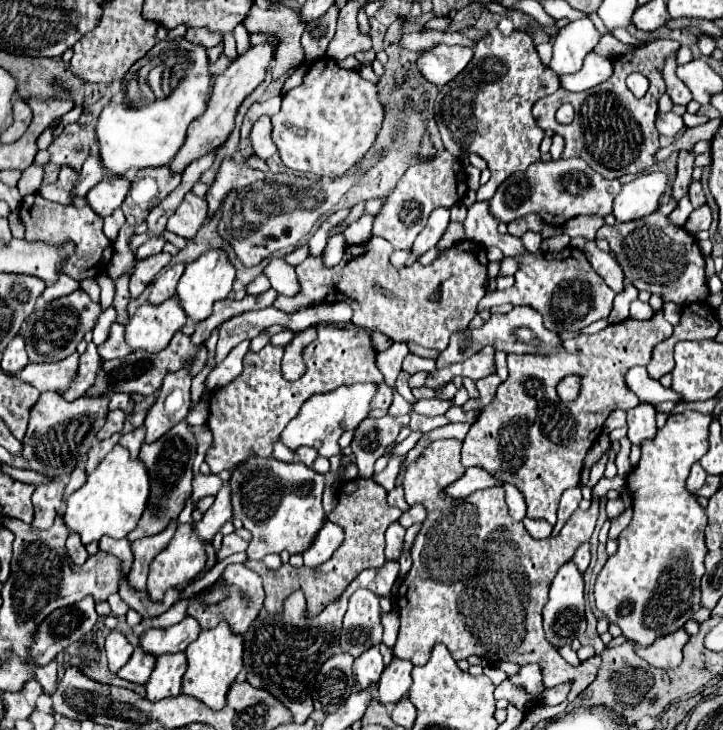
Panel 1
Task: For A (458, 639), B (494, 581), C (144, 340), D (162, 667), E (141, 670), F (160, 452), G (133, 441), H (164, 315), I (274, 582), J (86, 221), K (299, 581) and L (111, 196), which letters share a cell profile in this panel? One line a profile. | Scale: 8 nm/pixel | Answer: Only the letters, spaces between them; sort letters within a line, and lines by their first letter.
A B
C H
D
E
F
G
I K
J
L

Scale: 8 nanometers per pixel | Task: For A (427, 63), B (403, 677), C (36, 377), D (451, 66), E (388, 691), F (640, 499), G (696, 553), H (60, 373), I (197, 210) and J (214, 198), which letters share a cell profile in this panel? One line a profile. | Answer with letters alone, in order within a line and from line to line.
A D
B E
C H
F G
I
J

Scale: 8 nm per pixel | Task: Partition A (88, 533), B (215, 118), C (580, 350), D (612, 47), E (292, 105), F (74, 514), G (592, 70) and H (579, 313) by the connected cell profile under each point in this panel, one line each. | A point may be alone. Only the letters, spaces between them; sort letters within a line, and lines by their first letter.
A F
B
C
D
E
G
H

